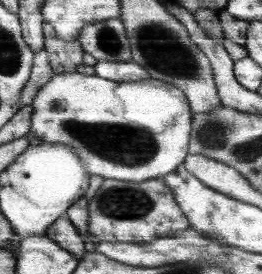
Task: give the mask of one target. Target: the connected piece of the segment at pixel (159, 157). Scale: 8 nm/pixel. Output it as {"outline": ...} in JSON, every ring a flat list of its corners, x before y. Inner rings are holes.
{"outline":[[79,72,55,73,47,82,41,86,41,90,37,92,37,96,33,98,33,117,30,118,30,134,35,137,36,142,68,144,75,152,77,157,83,162,83,167,89,172,89,175,103,176,105,178,115,180,127,180,133,182,143,182,153,178,162,178,167,174,174,173,180,165,186,161,189,154,190,134,193,132,193,111,190,102,186,98,185,92,178,87,172,86,161,80,139,80,135,82,115,82,100,77,99,75,84,75]]}

